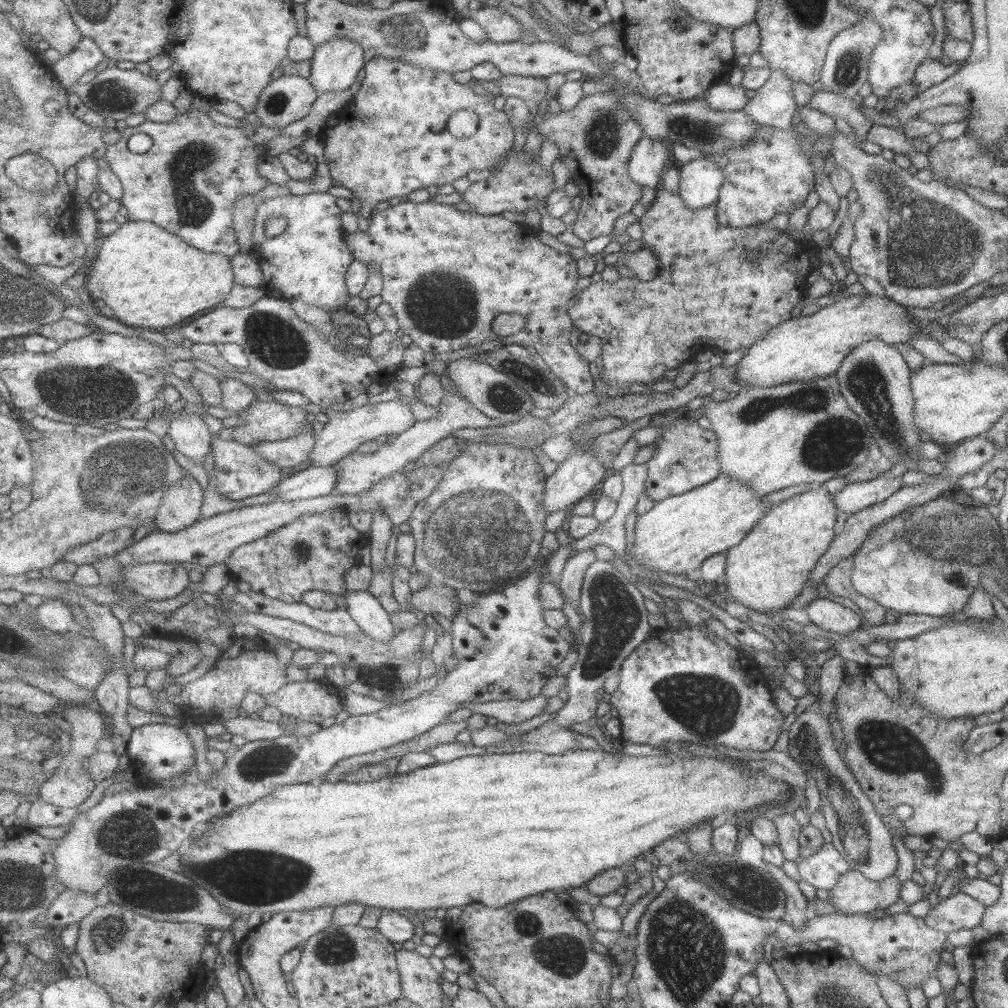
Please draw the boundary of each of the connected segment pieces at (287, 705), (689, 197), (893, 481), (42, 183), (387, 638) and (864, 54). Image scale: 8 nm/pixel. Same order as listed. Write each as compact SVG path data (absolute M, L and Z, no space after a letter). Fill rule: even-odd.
M327 680L294 681L268 694L265 704L277 708L283 717L319 723L344 710L342 689Z
M694 154L678 173L678 190L687 208L703 208L713 201L717 202L723 173L714 162Z
M877 476L863 482L846 484L840 492L833 495L833 505L838 513L849 516L881 503L901 488L902 478Z
M25 153L13 157L7 163L6 173L20 187L32 193L50 192L59 178L54 163L37 153Z
M370 590L347 591L348 611L359 623L362 632L380 642L391 642L399 630L392 623L392 616Z
M863 18L849 28L841 30L839 34L835 34L829 41L819 74L819 83L823 85L823 90L853 100L861 85L868 80L869 57L882 38L883 31L879 28L879 24L869 18L867 20Z

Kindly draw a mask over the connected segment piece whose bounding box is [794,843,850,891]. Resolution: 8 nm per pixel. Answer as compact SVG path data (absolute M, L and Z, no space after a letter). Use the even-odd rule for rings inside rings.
M825 843L806 858L795 860L800 880L804 880L815 889L831 890L839 877L849 871L849 865L841 854L833 848L832 843Z

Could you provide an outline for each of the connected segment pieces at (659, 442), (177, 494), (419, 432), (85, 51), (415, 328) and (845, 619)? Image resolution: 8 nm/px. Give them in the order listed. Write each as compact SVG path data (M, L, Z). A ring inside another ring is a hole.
M684 414L677 421L671 421L669 424L667 419L664 424L657 426L661 429L661 434L650 444L654 445L655 451L645 463L647 479L644 492L652 503L703 486L720 474L715 434L711 430L701 429L697 422L691 422Z
M185 472L179 485L171 487L164 496L164 502L155 518L158 530L179 532L193 526L203 512L205 492L199 482Z
M456 386L452 387L452 393L447 393L447 395L444 397L444 400L441 402L441 405L438 407L438 409L440 410L440 414L438 414L437 417L433 418L433 419L429 419L427 421L417 421L415 423L415 427L411 428L410 430L407 430L406 432L403 432L403 434L401 435L397 435L395 437L391 437L389 439L388 442L385 442L384 444L382 444L379 448L379 450L377 450L377 452L375 452L375 454L363 454L363 452L361 451L355 451L352 454L349 454L349 456L347 456L347 458L343 458L343 460L337 462L336 464L339 465L339 469L341 469L341 474L339 474L339 482L337 482L337 486L335 486L335 490L334 490L334 495L349 495L349 494L353 494L353 496L355 496L355 494L363 494L363 492L367 492L367 490L371 490L371 488L373 488L373 486L375 486L375 484L379 484L379 482L381 482L381 479L383 478L387 478L387 476L391 476L391 474L397 474L397 472L401 472L407 469L407 464L411 461L415 462L417 464L419 458L421 458L421 456L423 456L423 454L425 454L425 452L427 452L427 450L429 450L429 448L431 448L431 446L435 446L435 444L437 444L437 442L441 442L441 440L445 440L445 438L449 438L449 436L452 436L452 433L455 430L459 430L459 429L463 429L463 428L491 428L491 427L499 427L500 425L507 425L507 424L502 424L499 421L495 421L491 418L489 418L489 416L487 416L486 414L483 414L483 412L481 412L478 408L475 408L459 391L458 388L456 388Z
M85 36L73 54L63 55L51 66L51 69L56 73L63 87L71 92L71 88L79 82L81 76L85 76L89 70L95 70L101 62L106 60L107 56L99 43Z
M407 200L382 211L374 210L363 228L359 232L347 233L344 241L357 260L369 267L376 264L378 270L382 270L382 300L395 310L403 334L409 335L423 350L440 357L453 350L479 346L487 340L533 346L545 366L572 394L582 395L594 390L589 363L569 344L569 332L572 332L573 326L565 306L573 297L573 288L580 277L576 271L576 260L541 243L533 222L525 225L511 222L501 214L484 215L477 211L457 210L452 204ZM499 313L523 315L526 323L517 334L501 338L492 327Z
M825 594L813 599L804 609L810 624L820 630L850 634L857 630L860 624L861 616L854 607Z

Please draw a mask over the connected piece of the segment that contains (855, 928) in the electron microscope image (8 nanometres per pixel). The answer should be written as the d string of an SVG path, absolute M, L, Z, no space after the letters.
M827 914L815 916L807 920L805 927L795 931L783 920L774 922L774 929L770 932L770 943L777 941L781 946L794 946L804 942L804 949L812 947L821 939L835 941L837 945L846 946L851 950L851 957L855 962L875 978L883 976L893 980L899 988L921 988L925 978L937 978L937 964L940 962L940 951L946 943L946 935L925 926L921 915L897 914L895 917L885 917L874 920L871 914L843 915Z

